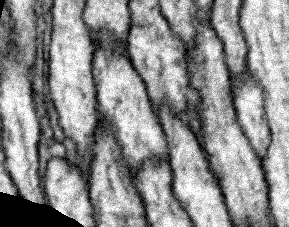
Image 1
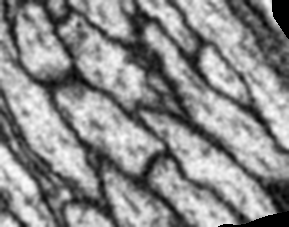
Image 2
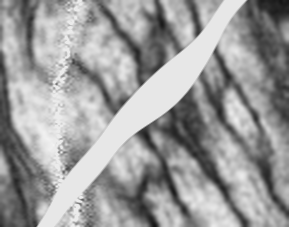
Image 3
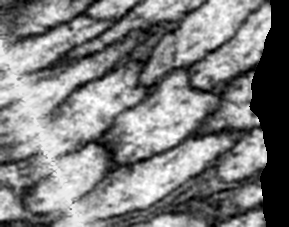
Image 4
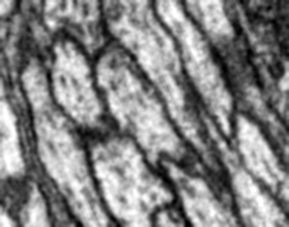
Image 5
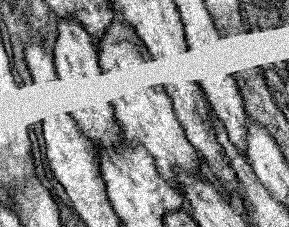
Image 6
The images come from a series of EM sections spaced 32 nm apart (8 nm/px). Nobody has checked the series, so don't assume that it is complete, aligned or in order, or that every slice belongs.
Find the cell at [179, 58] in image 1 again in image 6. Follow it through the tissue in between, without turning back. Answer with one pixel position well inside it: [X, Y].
[141, 104]

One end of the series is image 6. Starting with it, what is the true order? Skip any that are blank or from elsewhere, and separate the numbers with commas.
6, 5, 4, 3, 2, 1

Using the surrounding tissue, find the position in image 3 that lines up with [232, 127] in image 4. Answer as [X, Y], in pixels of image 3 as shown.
[98, 220]

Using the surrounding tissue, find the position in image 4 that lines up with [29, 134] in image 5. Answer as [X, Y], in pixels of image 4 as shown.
[124, 217]

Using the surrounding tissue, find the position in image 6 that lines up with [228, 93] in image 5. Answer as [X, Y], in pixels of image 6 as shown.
[237, 93]

